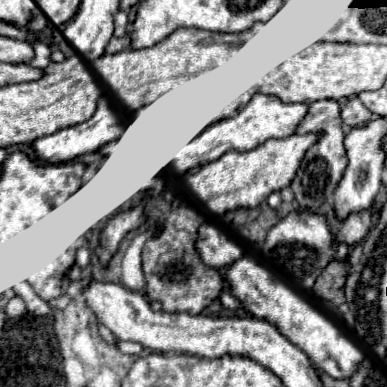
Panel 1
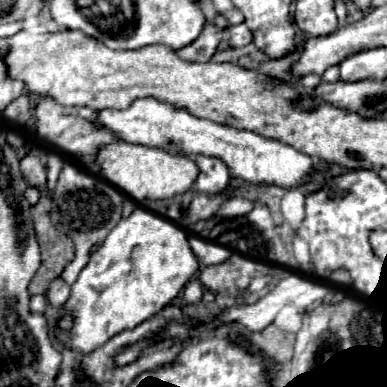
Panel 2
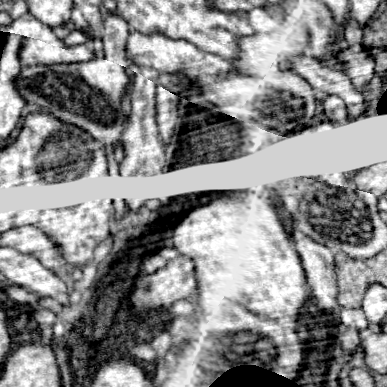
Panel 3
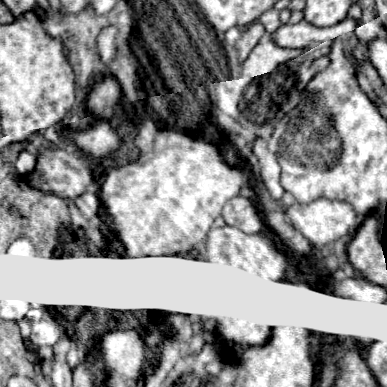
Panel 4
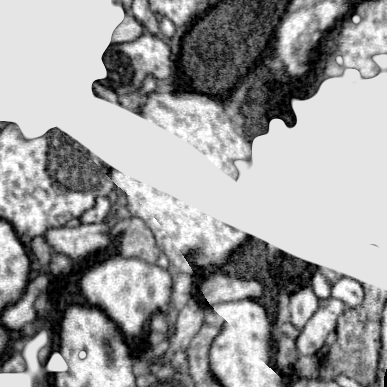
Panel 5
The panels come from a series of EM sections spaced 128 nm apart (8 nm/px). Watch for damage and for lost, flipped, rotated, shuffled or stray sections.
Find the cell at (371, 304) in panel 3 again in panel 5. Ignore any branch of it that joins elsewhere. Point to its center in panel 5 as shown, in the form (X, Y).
(348, 289)

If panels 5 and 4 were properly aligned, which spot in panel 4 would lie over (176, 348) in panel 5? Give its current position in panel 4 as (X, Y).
(192, 348)

